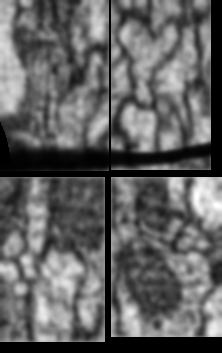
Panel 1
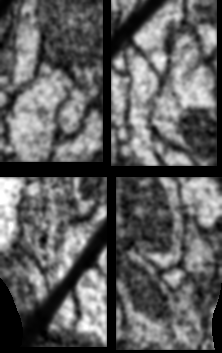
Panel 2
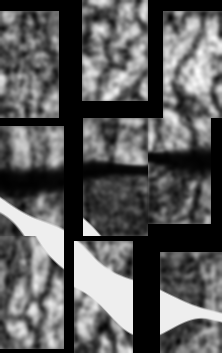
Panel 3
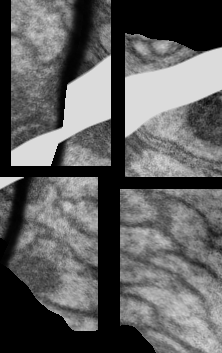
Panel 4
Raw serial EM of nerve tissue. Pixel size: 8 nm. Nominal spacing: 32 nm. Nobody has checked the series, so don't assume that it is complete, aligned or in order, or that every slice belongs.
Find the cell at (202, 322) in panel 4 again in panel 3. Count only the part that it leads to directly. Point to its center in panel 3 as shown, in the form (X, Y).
(207, 62)

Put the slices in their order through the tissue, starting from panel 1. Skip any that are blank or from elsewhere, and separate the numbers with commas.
1, 3, 4, 2

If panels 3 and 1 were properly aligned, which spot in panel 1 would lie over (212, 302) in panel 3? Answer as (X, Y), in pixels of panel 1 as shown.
(188, 291)

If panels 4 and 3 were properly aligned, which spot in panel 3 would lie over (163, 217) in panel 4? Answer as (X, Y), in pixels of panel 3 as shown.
(123, 93)

